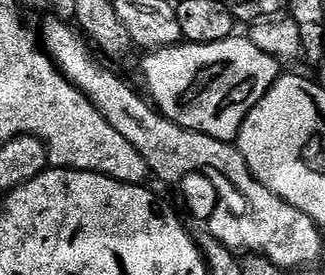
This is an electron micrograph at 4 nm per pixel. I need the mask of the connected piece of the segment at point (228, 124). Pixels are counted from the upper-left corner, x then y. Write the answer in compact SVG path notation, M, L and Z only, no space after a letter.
M232 36L213 44L193 44L188 42L177 46L167 46L164 50L144 53L143 82L147 85L145 94L159 113L181 128L213 136L213 140L234 143L239 137L245 116L267 95L281 76L278 58L269 56L251 42L250 37Z

